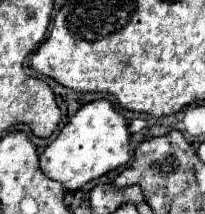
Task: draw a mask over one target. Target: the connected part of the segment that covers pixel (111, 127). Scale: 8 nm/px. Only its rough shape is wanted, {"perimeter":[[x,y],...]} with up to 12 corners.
{"perimeter":[[95,100],[41,154],[75,192],[129,160],[127,120]]}

